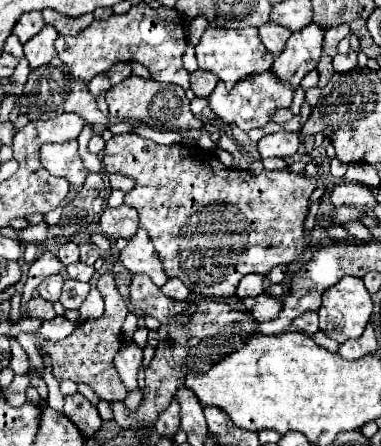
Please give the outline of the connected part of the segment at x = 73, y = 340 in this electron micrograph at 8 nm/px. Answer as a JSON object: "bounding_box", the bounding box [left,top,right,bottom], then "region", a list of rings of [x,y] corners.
{"bounding_box":[35,273,127,401],"region":[[[103,273],[97,281],[97,289],[101,291],[101,295],[105,299],[105,313],[99,319],[83,321],[81,325],[77,325],[75,333],[65,337],[63,341],[37,341],[35,345],[43,353],[49,355],[53,375],[57,381],[71,379],[75,383],[85,383],[101,399],[123,401],[127,395],[127,387],[123,385],[123,381],[119,379],[119,375],[115,371],[113,357],[121,345],[121,325],[123,325],[125,315],[127,315],[127,305],[115,287],[115,275],[113,273]]]}

